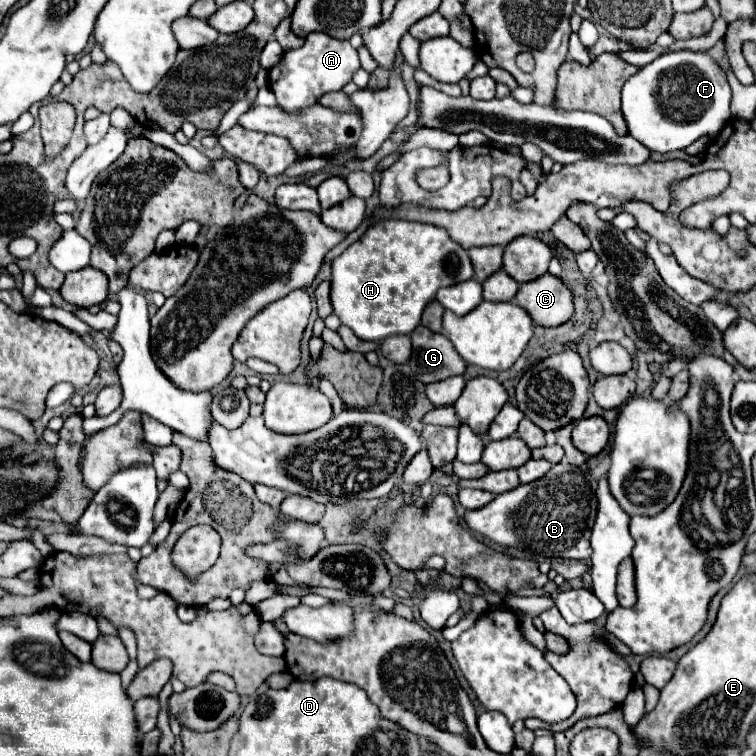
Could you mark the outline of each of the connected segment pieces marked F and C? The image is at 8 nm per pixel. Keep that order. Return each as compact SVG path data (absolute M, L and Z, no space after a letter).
M666 52L642 66L622 88L628 134L652 152L684 150L700 136L718 136L730 120L732 90L720 64L702 52Z
M550 272L520 284L514 302L522 306L538 326L560 326L568 322L574 312L570 290Z

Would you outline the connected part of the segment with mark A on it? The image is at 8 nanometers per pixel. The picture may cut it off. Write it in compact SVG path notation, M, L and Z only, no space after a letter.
M312 32L306 36L304 46L284 52L280 64L268 70L268 82L278 106L288 112L294 112L296 108L316 104L316 100L326 92L342 90L342 86L352 80L352 74L358 68L358 52L350 46L348 40L336 40L328 34Z

